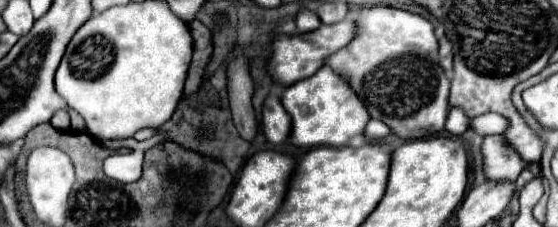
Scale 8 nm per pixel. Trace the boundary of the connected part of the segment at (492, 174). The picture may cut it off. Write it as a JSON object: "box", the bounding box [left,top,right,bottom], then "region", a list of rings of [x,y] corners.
{"box":[482,134,526,180],"region":[[[492,134],[484,138],[482,144],[484,154],[484,172],[488,180],[516,180],[520,172],[526,168],[520,154],[510,148],[504,136]]]}

